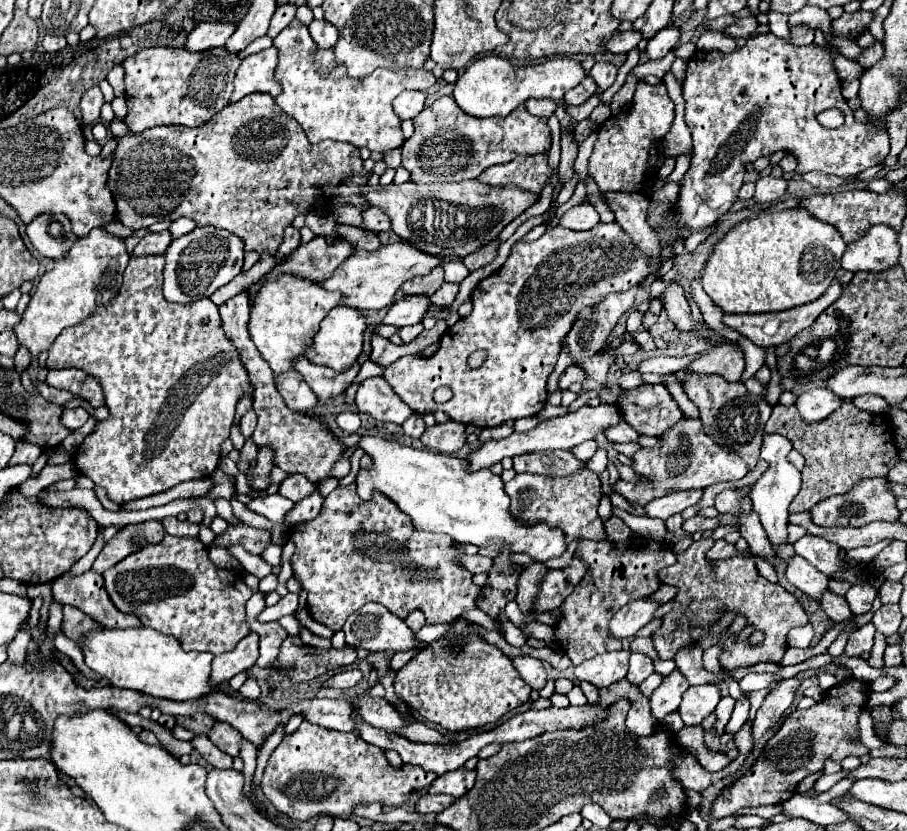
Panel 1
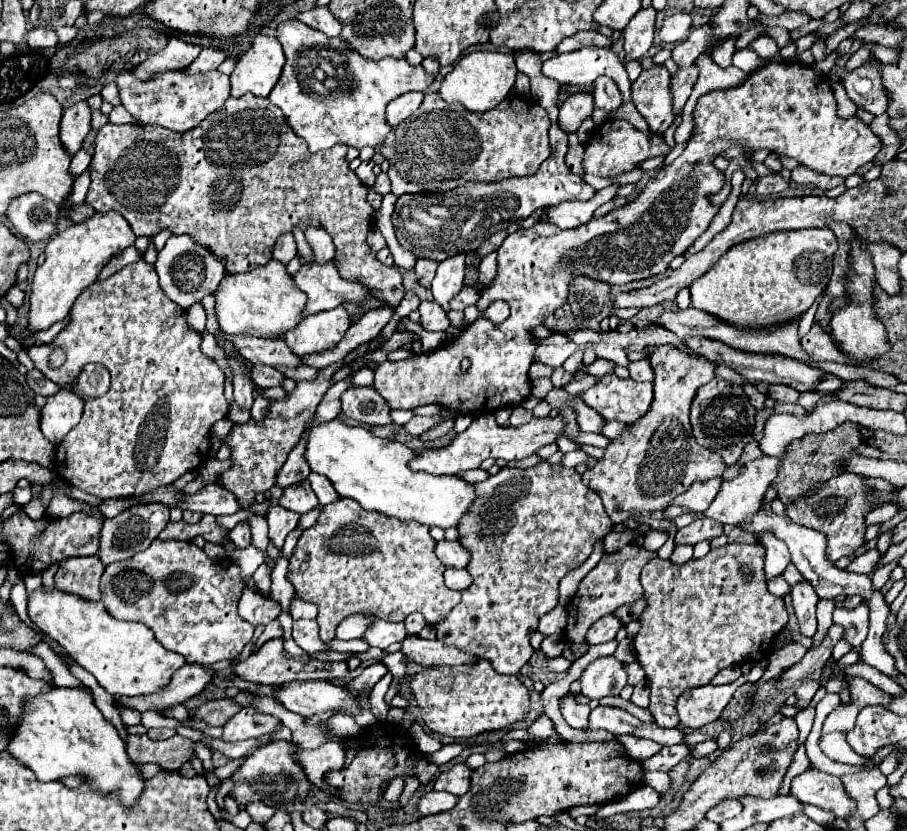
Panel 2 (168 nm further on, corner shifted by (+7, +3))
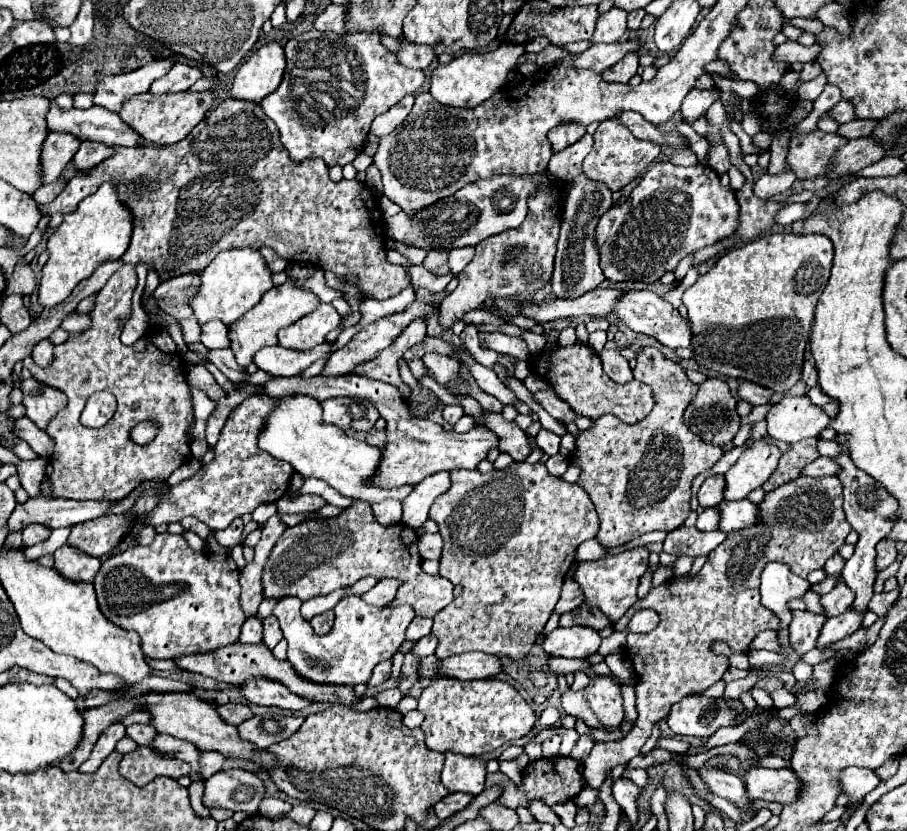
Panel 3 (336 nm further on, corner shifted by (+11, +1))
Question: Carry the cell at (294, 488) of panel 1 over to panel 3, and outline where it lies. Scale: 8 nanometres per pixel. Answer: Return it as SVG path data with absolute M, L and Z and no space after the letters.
M286 495L276 501L276 507L280 513L308 513L318 511L326 505L326 501L320 495L300 495L296 499L288 499Z

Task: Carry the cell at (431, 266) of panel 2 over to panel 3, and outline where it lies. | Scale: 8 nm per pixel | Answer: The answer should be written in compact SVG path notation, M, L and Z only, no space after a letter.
M432 249L424 259L424 267L436 275L448 273L448 251L450 249Z

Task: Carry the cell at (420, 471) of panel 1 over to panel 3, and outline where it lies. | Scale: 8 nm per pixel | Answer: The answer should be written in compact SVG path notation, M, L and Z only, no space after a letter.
M306 395L284 397L276 403L272 415L268 415L258 435L258 447L266 451L268 455L274 455L276 459L290 463L302 477L322 479L330 487L340 491L342 495L354 497L366 503L376 503L384 499L402 501L412 491L412 485L404 485L404 487L390 489L390 491L366 485L364 481L368 481L378 469L382 451L378 447L366 445L364 441L358 441L346 435L340 427L332 423L324 423L322 405L316 399L306 397Z

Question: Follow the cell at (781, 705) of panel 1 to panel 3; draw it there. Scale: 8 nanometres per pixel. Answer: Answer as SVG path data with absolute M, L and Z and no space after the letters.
M852 609L844 611L842 615L830 617L818 637L818 647L830 645L834 641L840 641L846 635L852 635L856 629L860 629L862 619L864 619L864 615L856 615L856 611L852 611Z

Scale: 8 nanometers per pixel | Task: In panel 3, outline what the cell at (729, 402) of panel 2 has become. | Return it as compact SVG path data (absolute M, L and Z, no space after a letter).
M712 377L700 383L698 393L694 395L694 399L690 401L690 405L684 411L684 423L692 433L696 433L706 443L712 443L718 447L732 443L734 435L740 429L740 417L736 413L736 399L732 397L728 385L718 377Z

